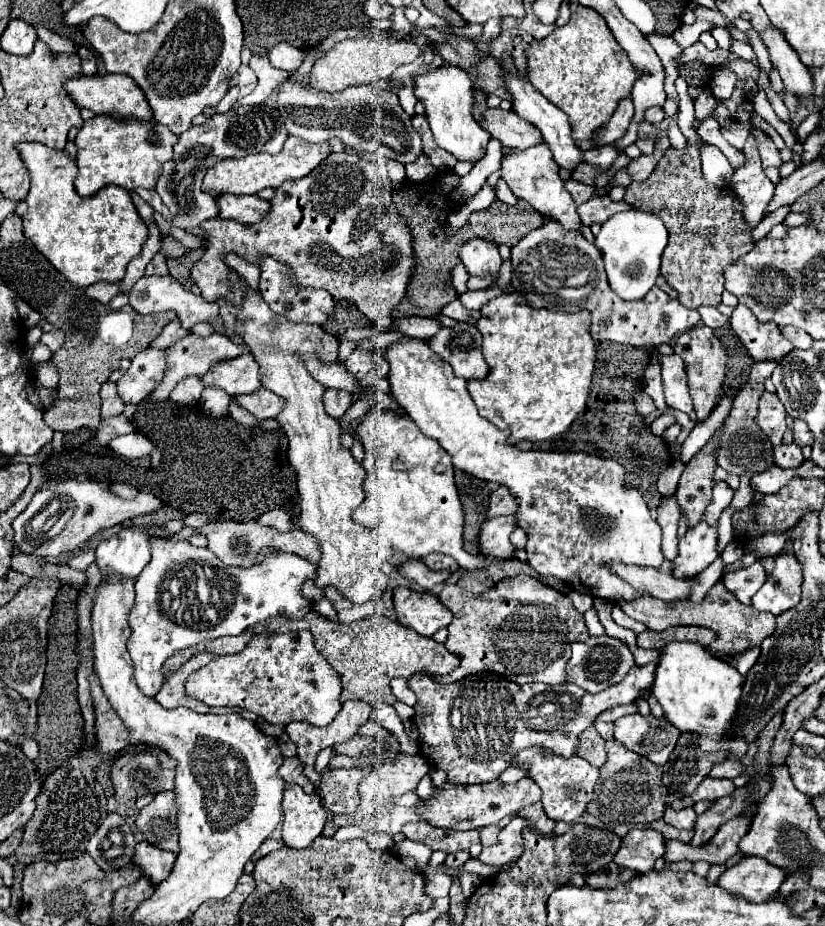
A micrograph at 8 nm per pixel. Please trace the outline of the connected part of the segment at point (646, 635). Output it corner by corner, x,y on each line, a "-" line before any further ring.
643,631
643,633
639,633
639,635
637,635
637,647
661,651
661,649
665,647
663,633
655,633
655,631

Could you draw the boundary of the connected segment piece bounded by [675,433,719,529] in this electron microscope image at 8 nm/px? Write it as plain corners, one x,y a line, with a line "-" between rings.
715,433
709,443
691,459
691,463
685,467
675,499
679,503
681,515
687,519
687,529
695,527
695,523
701,521
705,507
711,503
711,491
713,491
713,471
717,467
715,463
715,447
719,443
719,433

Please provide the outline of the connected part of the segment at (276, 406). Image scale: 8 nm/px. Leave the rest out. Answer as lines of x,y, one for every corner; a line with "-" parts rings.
261,387
259,391
251,393
251,395
235,395
233,401
237,405
241,405
243,409
247,409
251,415
255,415
257,419
271,419
277,417
277,413
283,407
283,399
277,397
275,393
271,393
269,389

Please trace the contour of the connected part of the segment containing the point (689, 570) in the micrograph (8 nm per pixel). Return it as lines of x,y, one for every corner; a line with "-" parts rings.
699,523
695,529
687,531
679,541
679,553
671,561
673,575
677,579
695,577
705,567
709,567
717,559
717,527
707,527
707,523

